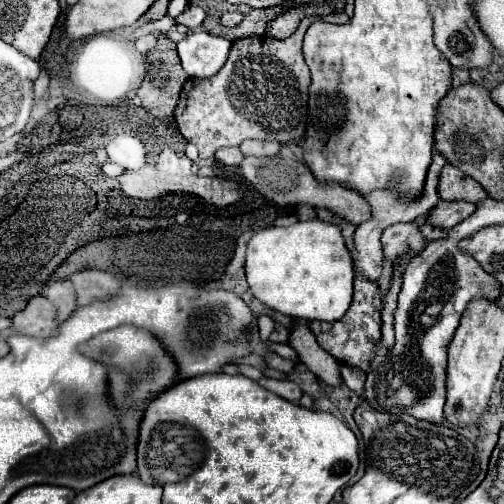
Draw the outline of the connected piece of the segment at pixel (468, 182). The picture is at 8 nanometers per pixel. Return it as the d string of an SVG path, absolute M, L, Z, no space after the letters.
M446 164L442 168L438 194L442 200L466 200L466 202L474 202L474 204L488 198L484 188L474 178L466 176L462 170L458 170L452 164Z

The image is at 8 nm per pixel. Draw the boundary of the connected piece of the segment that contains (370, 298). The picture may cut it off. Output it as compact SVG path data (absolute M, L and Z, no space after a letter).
M362 274L354 280L354 302L350 310L344 314L344 318L336 322L310 322L310 330L314 330L314 336L318 344L330 352L340 364L360 368L366 374L370 372L370 362L376 356L376 344L380 340L380 310L382 310L382 294L380 286Z

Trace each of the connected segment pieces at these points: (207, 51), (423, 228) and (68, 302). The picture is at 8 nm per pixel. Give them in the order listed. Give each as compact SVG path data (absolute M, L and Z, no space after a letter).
M198 30L178 42L178 54L190 78L208 78L224 66L230 46L232 42L228 38Z
M422 222L422 224L420 224L420 232L422 232L424 240L428 240L428 242L432 242L432 240L436 240L436 238L444 238L444 236L448 236L448 230L444 230L444 228L436 228L436 226L428 224L428 222Z
M58 280L44 288L44 294L58 308L58 320L64 322L76 310L76 292L70 280Z

